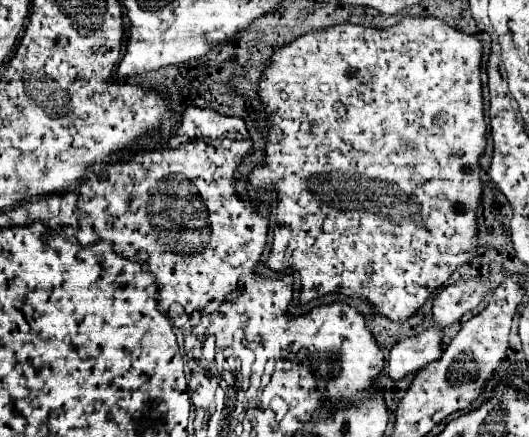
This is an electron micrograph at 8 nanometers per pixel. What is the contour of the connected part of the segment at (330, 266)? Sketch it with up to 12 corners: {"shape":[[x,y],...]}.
{"shape":[[338,24],[260,80],[266,266],[404,322],[476,256],[482,44]]}

